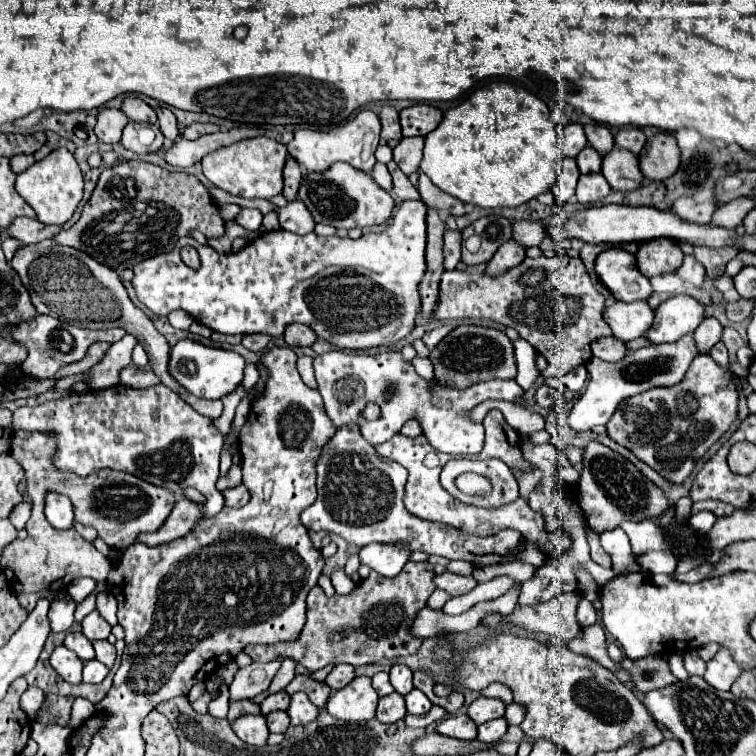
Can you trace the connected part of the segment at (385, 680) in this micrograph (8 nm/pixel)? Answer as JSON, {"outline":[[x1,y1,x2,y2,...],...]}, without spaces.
{"outline":[[378,672,372,676,372,684,374,684,374,690,378,692,378,696,386,696,390,694,394,688,390,684,390,678,388,678,388,672]]}

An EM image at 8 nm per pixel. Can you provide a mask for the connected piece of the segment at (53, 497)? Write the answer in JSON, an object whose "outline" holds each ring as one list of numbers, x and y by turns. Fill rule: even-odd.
{"outline":[[50,492,46,496,46,520,58,530,74,528,74,512,70,500,62,494]]}

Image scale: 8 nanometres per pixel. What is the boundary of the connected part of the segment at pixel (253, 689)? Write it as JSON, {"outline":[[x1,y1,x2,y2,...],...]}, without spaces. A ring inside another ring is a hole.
{"outline":[[276,658,274,662,268,662,268,664,252,662,250,666,240,668,230,684,230,702,252,700,260,692,264,692,270,686,280,666,282,666,282,658]]}

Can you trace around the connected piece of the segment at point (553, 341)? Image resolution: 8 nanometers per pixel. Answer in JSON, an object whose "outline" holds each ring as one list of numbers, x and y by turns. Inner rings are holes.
{"outline":[[566,254,554,258,540,256,524,258,522,264,498,276,488,276,480,268,454,268,444,272,440,280,440,300,432,318,486,318,510,326,548,358,548,368,542,372,542,378,562,378,568,370,592,358,592,340,612,334,602,318,604,302,604,296,594,288,580,258,570,258],[528,268,548,270,548,282,532,288,518,286,518,276]]}

